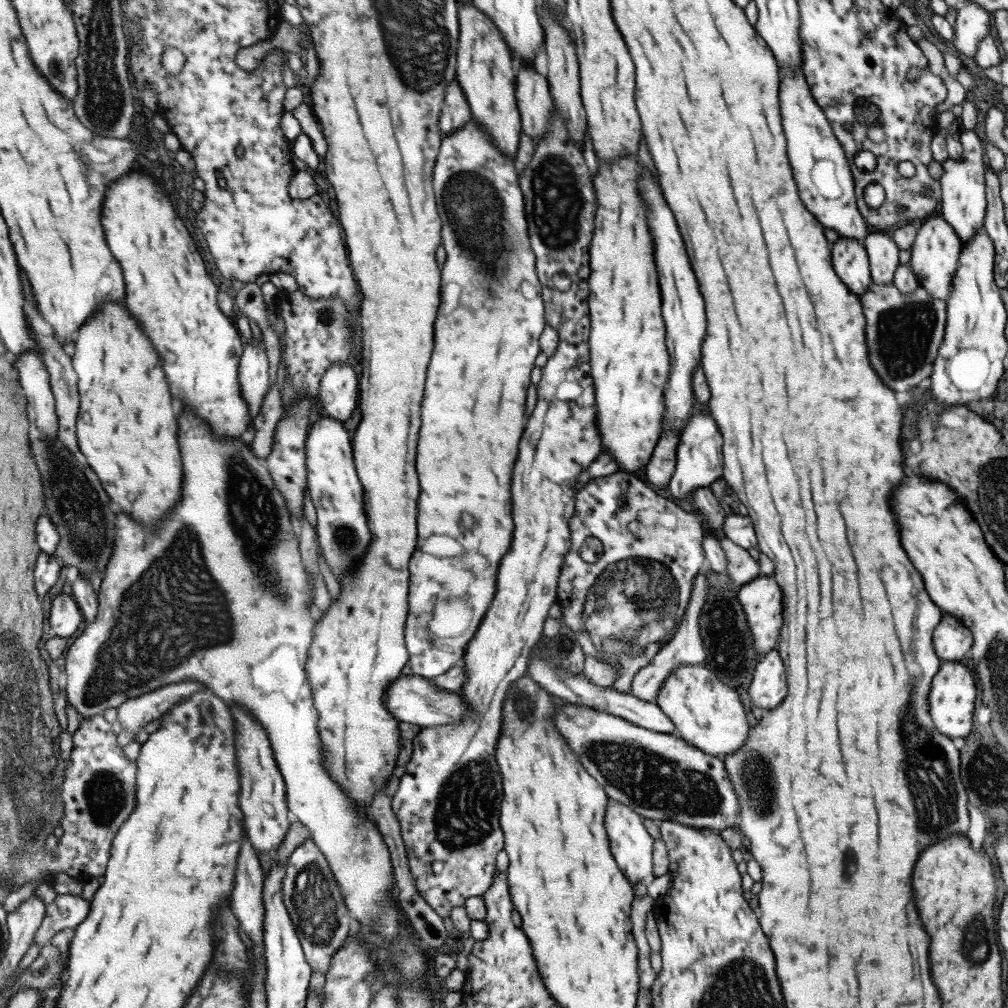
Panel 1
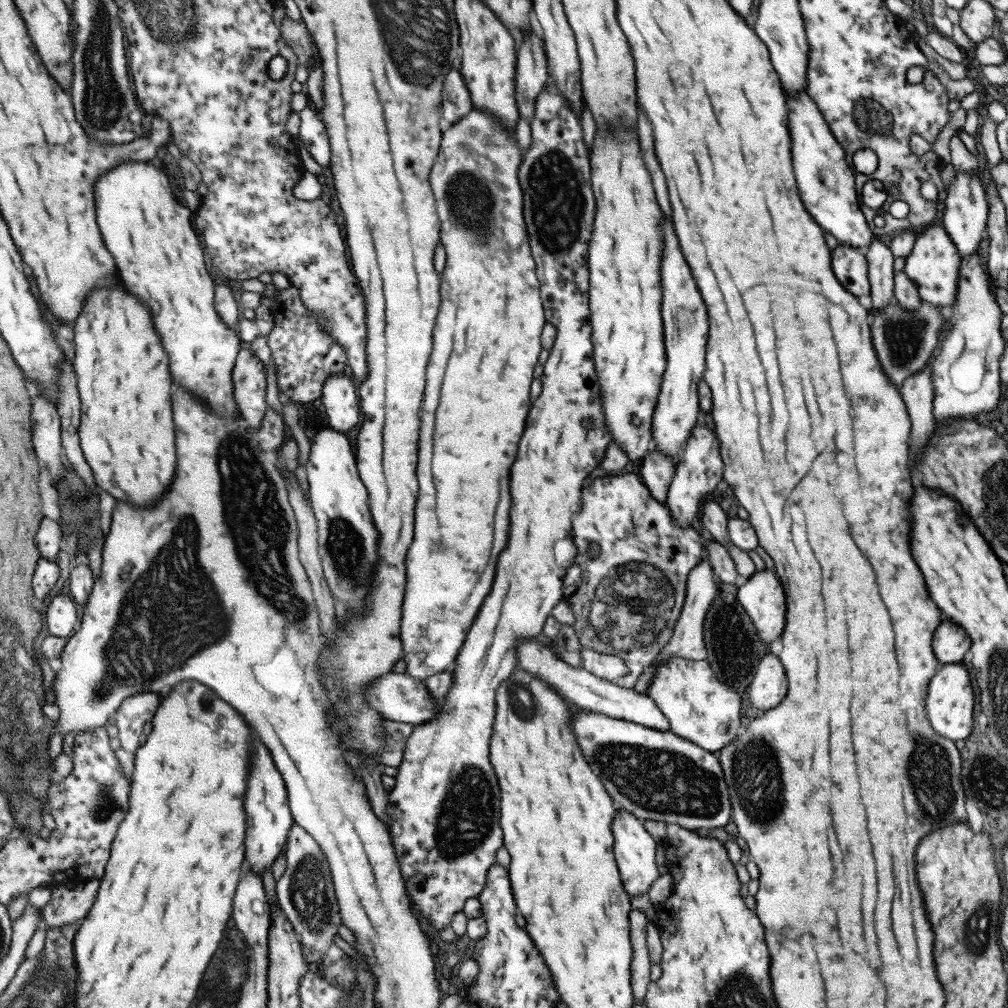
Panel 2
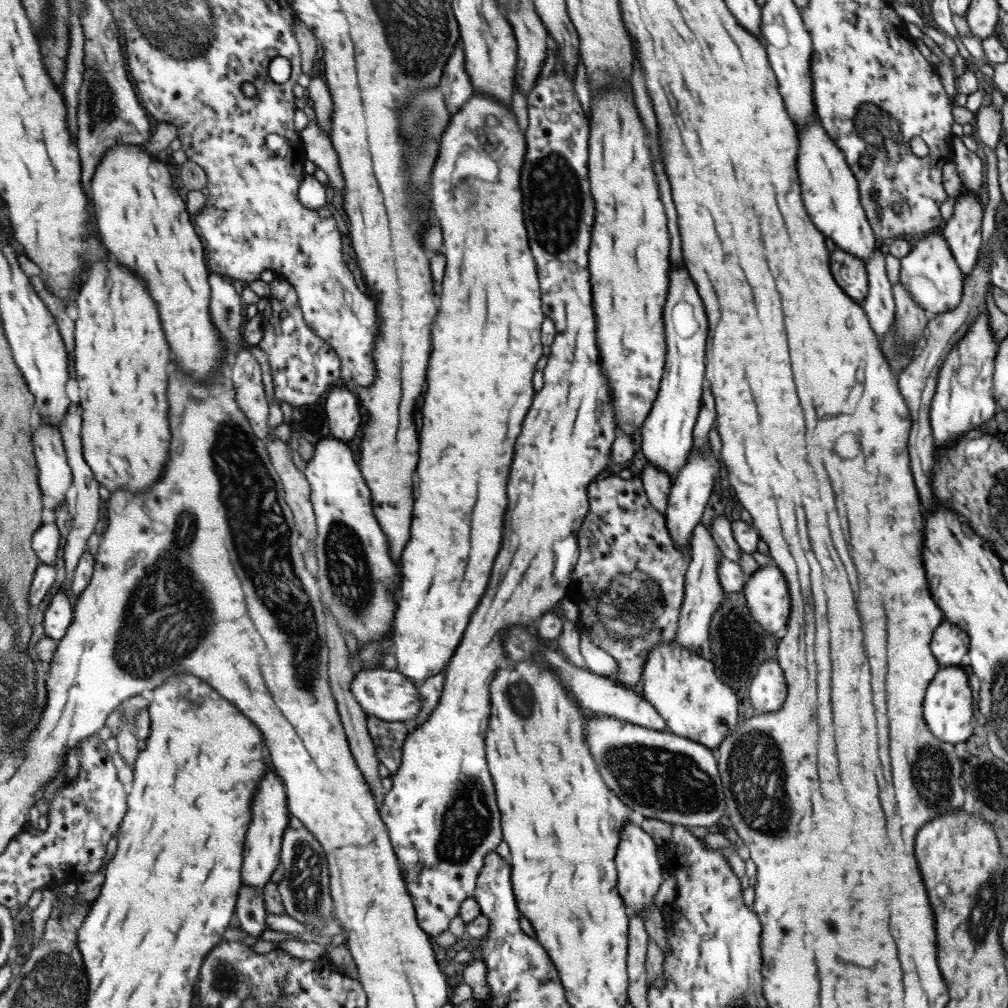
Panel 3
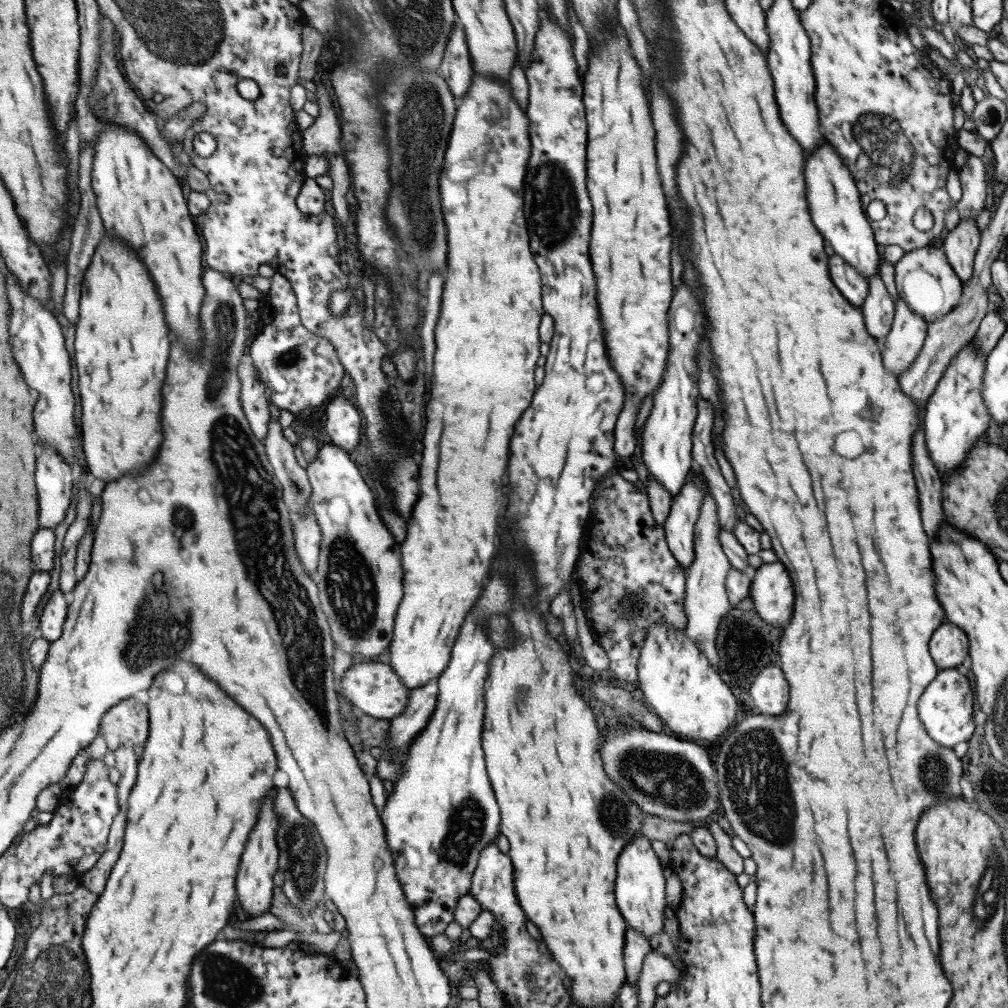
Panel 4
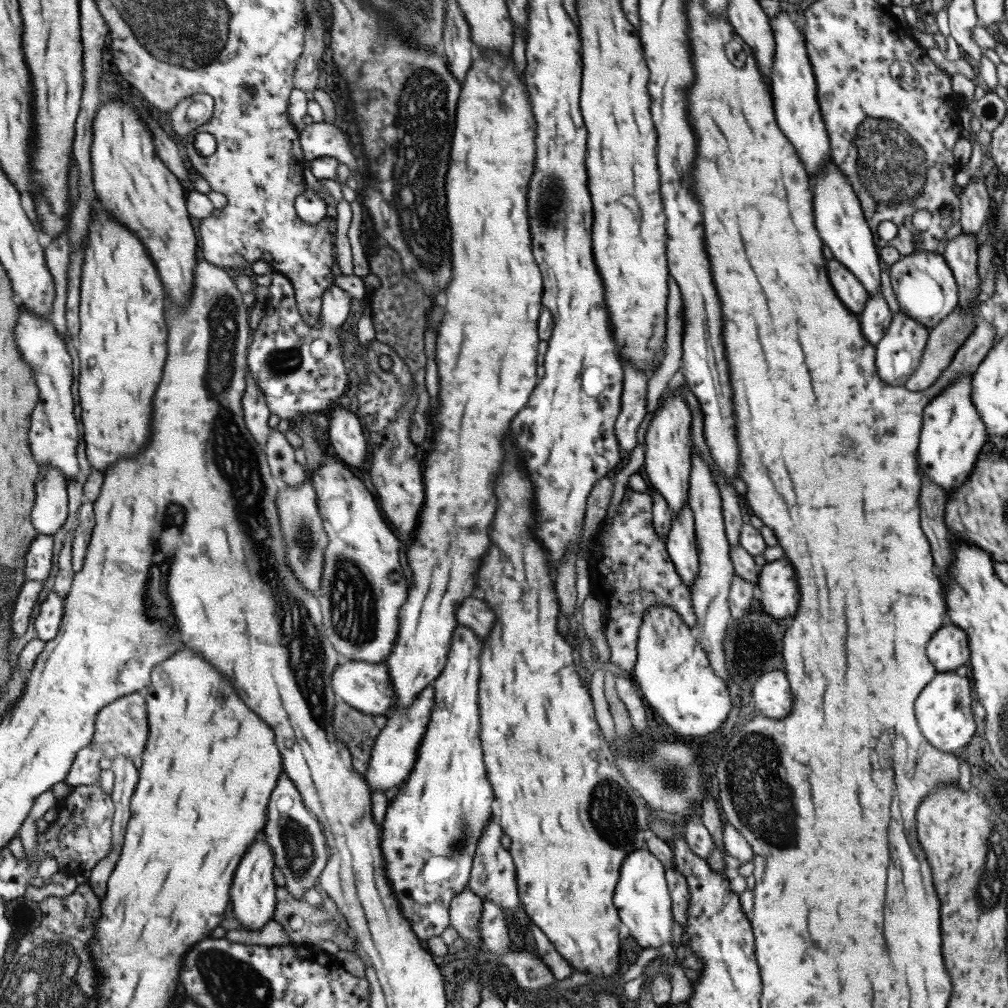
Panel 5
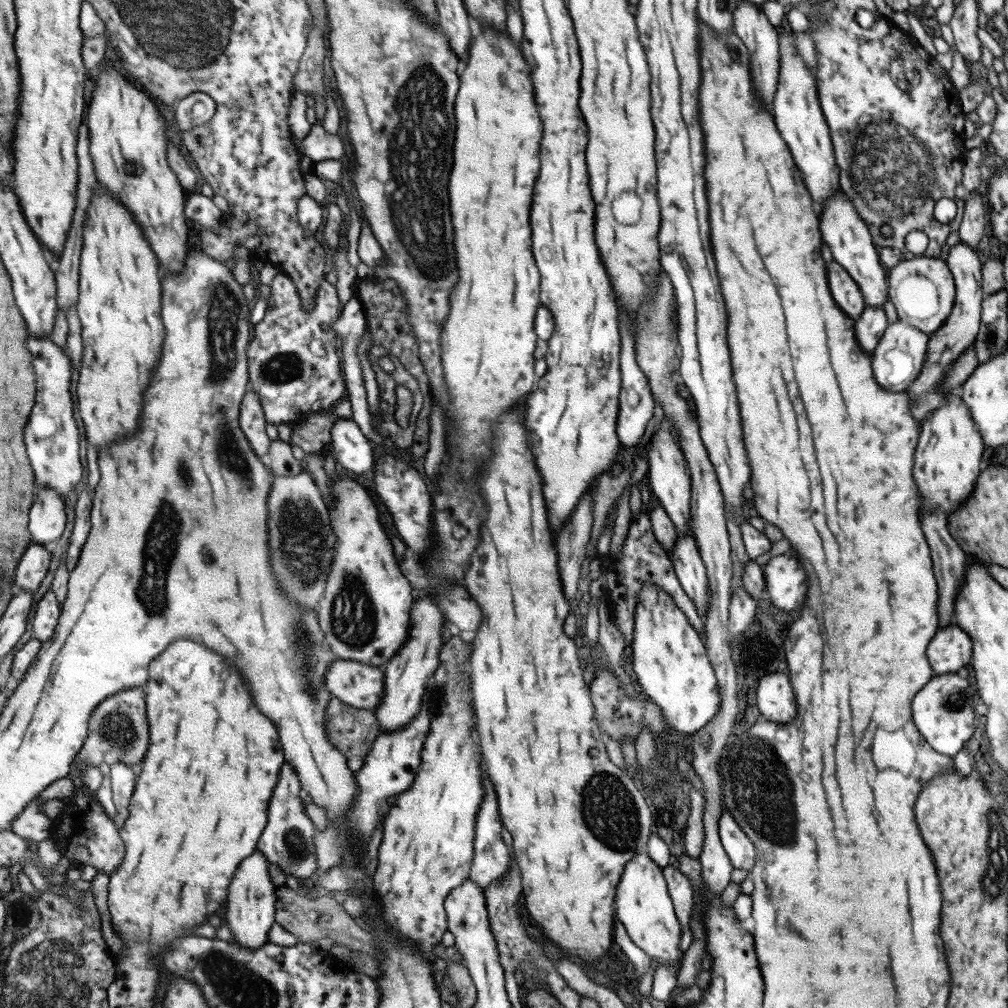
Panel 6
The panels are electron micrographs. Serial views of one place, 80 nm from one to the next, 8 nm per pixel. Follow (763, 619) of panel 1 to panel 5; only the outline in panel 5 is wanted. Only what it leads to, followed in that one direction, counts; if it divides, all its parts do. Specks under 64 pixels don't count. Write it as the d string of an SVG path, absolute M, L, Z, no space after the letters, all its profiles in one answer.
M785 557L766 562L759 568L757 588L761 593L761 609L771 618L792 616L799 604L799 587L793 567Z

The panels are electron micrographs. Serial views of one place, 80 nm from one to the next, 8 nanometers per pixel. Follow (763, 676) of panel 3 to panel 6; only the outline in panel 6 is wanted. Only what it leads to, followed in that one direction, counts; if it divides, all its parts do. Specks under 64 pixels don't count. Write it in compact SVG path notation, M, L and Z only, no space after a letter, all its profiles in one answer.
M785 673L767 674L755 690L758 716L762 720L785 724L796 718L797 704Z

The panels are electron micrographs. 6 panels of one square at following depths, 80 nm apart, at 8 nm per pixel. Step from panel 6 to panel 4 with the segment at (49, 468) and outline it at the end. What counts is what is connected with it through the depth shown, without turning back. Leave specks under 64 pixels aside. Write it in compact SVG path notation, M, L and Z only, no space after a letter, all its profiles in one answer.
M5 266L5 278L7 278L7 294L9 294L9 304L11 304L11 342L13 342L13 352L17 358L17 364L23 368L23 374L27 378L28 385L39 393L40 400L37 401L34 410L35 422L37 422L37 434L35 438L39 446L53 447L65 460L74 466L74 446L77 438L75 424L75 396L71 392L71 378L73 378L73 364L71 364L71 354L65 348L65 336L59 320L53 316L51 310L38 298L32 297L21 286L20 280L12 273L12 270Z

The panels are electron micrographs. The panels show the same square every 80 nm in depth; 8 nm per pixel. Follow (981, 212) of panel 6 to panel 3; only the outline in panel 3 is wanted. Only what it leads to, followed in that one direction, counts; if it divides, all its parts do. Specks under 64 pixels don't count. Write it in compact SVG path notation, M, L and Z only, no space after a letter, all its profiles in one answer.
M951 137L951 153L953 164L959 175L963 188L968 193L973 193L979 199L981 192L981 160L975 153L969 152L963 146L960 137Z

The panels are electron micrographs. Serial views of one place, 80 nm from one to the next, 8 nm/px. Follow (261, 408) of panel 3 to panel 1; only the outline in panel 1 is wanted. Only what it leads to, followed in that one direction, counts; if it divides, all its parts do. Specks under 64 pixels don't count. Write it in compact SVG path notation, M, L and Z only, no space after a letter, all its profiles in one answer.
M247 342L240 362L240 383L242 393L247 404L250 406L251 414L256 416L261 412L263 399L269 392L270 361L266 343Z

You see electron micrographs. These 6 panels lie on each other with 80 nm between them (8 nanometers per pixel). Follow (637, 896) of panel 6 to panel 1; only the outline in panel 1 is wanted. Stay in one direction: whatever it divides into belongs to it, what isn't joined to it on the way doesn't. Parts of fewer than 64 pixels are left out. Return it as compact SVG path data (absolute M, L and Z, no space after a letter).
M608 799L604 814L604 829L609 838L610 853L631 886L637 881L649 882L655 878L651 872L651 853L654 841L645 830L642 819L632 808Z

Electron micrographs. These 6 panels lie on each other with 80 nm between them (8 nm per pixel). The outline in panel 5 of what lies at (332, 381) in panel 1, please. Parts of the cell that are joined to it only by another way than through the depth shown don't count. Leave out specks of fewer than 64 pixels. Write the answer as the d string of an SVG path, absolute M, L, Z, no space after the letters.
M339 405L331 409L328 441L337 456L351 467L359 467L365 462L367 438L361 434L361 415Z

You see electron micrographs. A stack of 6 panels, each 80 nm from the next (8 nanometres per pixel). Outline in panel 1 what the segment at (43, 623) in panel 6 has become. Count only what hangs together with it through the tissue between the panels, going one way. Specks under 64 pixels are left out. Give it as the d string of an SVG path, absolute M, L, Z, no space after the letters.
M68 590L50 602L49 624L56 637L75 638L85 626L80 605Z

